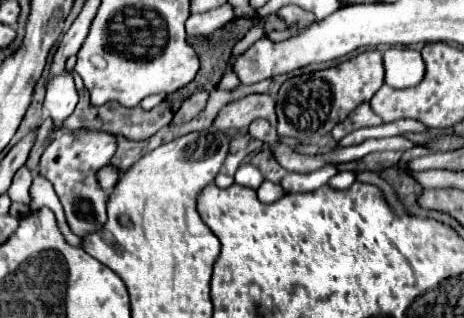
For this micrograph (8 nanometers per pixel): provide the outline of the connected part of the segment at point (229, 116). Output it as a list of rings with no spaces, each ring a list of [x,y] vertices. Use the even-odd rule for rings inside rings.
[[[248,95],[232,105],[226,105],[218,119],[214,121],[214,127],[224,129],[242,129],[248,127],[256,119],[266,119],[273,126],[277,124],[276,100],[270,95]]]

